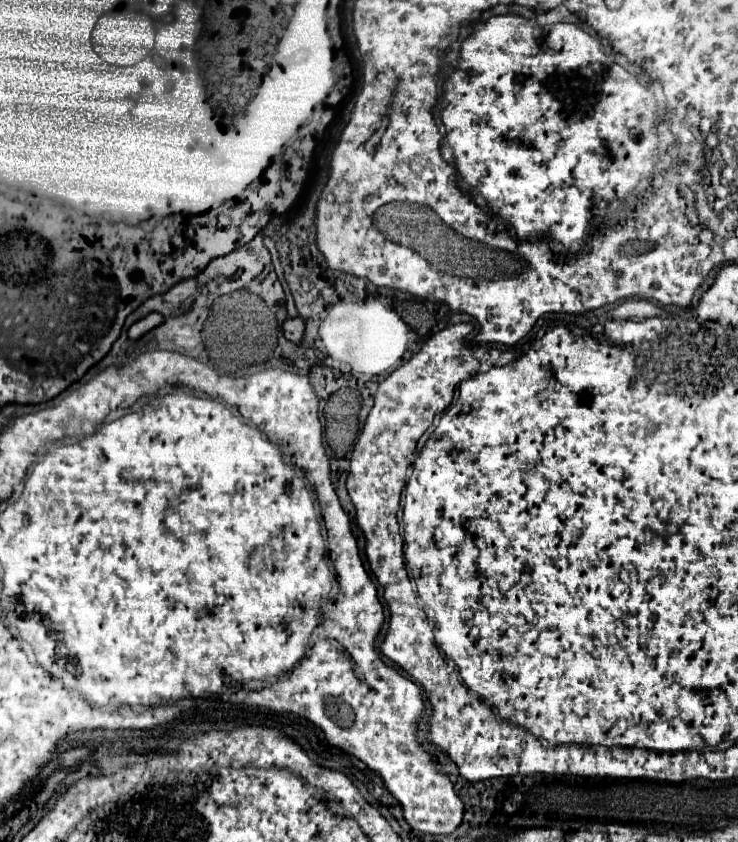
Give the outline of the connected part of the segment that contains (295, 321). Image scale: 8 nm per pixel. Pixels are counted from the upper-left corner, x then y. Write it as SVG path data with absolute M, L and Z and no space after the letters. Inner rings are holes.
M288 317L282 325L284 329L284 335L286 339L294 341L294 343L300 343L302 335L304 335L304 319L302 317Z

